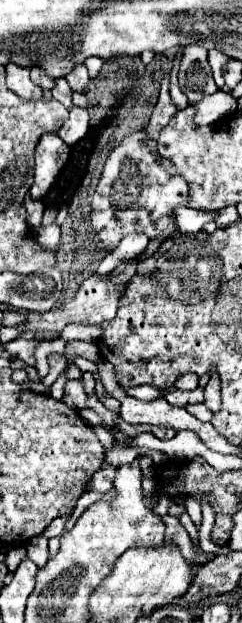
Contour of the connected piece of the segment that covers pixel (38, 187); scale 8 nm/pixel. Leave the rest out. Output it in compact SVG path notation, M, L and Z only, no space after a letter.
M44 133L36 145L36 169L34 169L34 185L30 187L32 199L42 199L58 173L64 169L70 157L70 147L62 143L56 133Z

